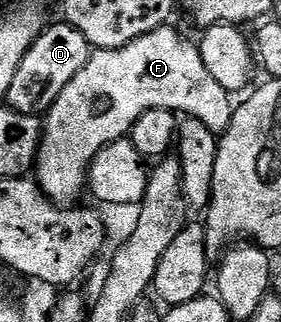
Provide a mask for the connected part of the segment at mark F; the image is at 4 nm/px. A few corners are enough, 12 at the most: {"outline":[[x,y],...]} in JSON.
{"outline":[[174,26],[94,50],[43,119],[35,179],[72,206],[147,111],[216,135],[232,96]]}

